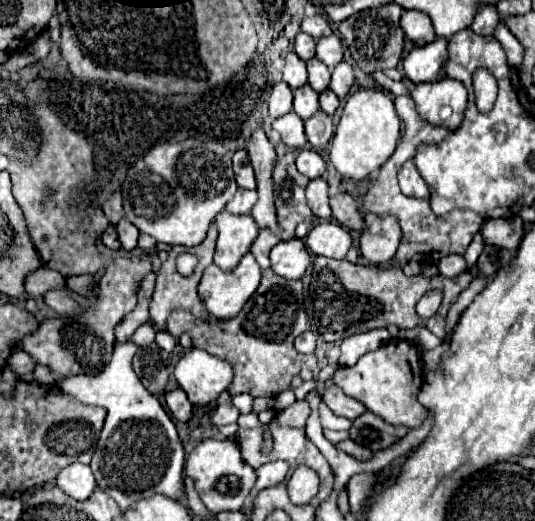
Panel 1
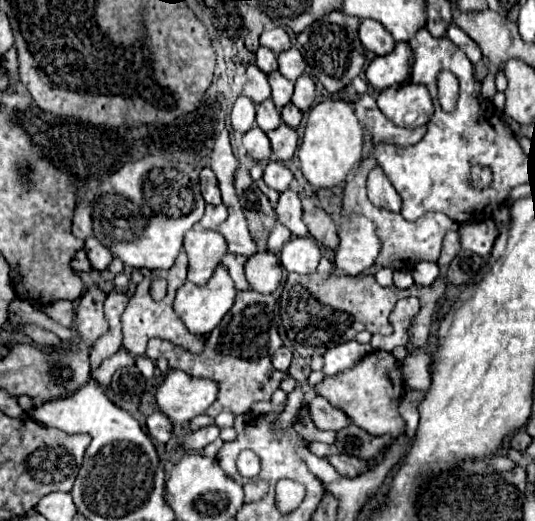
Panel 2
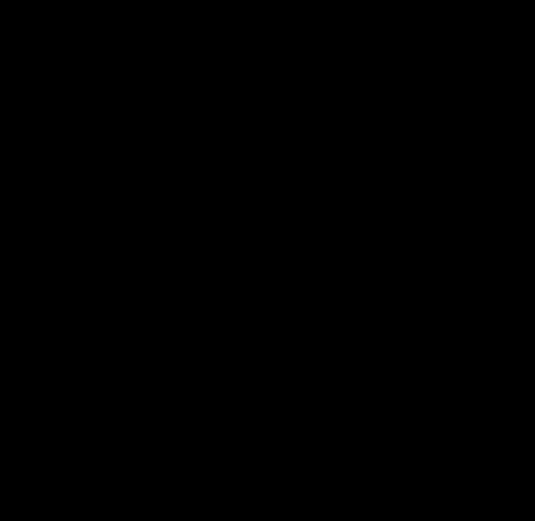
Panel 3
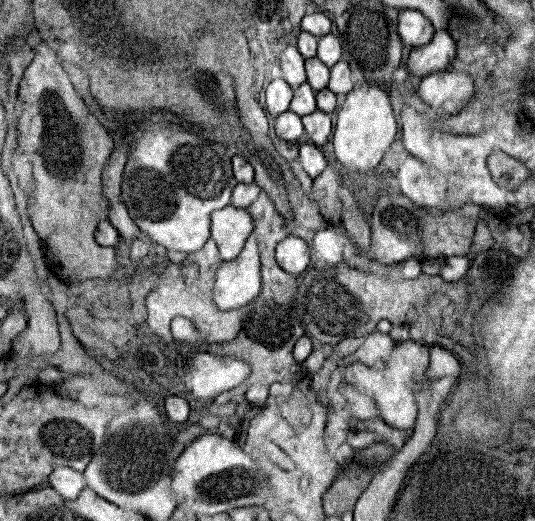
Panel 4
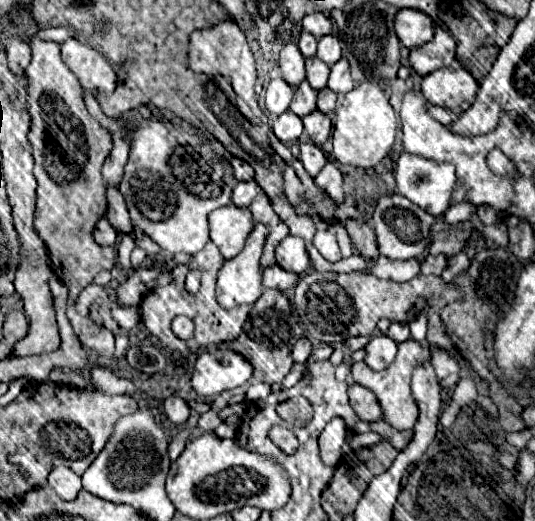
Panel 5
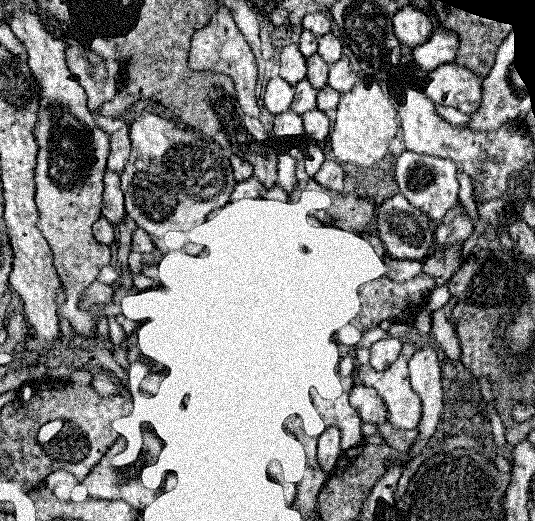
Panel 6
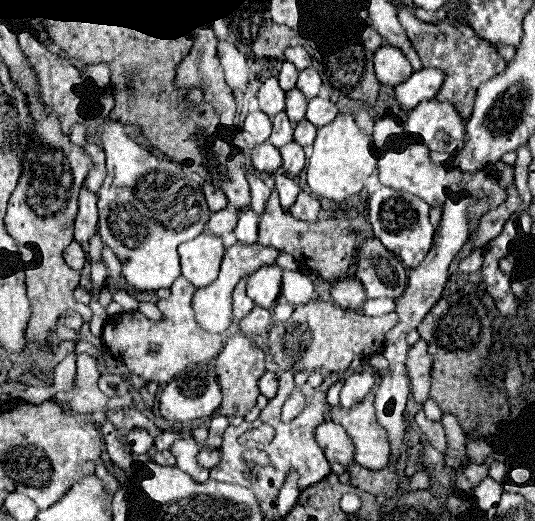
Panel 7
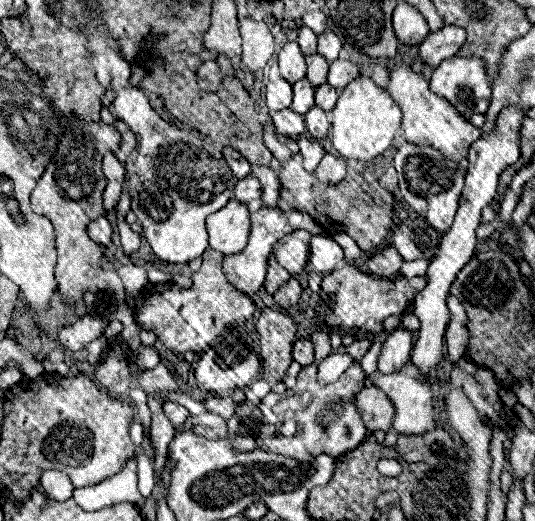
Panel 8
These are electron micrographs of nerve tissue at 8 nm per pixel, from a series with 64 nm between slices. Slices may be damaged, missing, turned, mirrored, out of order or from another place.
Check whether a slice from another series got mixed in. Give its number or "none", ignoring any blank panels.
none

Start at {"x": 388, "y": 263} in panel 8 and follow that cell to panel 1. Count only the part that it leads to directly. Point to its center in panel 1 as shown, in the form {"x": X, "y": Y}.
{"x": 345, "y": 210}

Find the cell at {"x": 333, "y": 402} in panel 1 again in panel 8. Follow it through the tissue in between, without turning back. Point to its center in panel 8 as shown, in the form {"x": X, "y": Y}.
{"x": 377, "y": 410}

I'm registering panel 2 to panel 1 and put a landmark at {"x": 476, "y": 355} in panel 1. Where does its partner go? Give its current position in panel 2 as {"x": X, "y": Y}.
{"x": 453, "y": 360}

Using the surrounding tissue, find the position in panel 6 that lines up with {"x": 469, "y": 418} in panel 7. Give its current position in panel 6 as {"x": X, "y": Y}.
{"x": 504, "y": 375}

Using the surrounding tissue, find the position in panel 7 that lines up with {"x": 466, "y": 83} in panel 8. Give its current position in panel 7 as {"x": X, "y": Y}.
{"x": 444, "y": 124}

